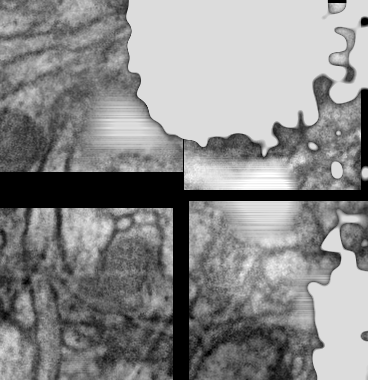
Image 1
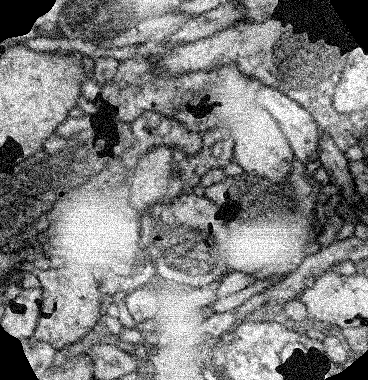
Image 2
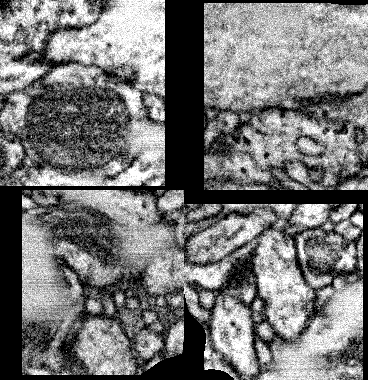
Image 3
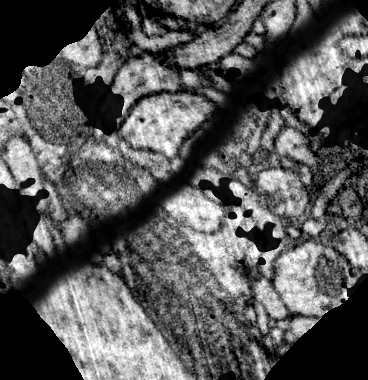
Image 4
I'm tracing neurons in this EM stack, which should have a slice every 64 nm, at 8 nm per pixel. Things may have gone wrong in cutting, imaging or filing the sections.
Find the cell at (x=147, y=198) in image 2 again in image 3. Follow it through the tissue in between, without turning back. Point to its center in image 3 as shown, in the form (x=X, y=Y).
(x=125, y=206)

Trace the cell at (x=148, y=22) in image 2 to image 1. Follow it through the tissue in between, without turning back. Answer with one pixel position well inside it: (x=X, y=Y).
(x=89, y=38)

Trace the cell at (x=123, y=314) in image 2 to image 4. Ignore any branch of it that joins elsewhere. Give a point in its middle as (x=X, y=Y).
(x=296, y=144)

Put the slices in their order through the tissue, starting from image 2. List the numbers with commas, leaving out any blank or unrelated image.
2, 1, 4, 3

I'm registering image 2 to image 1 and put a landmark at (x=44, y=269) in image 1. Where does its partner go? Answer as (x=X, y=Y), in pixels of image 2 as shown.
(x=322, y=157)

